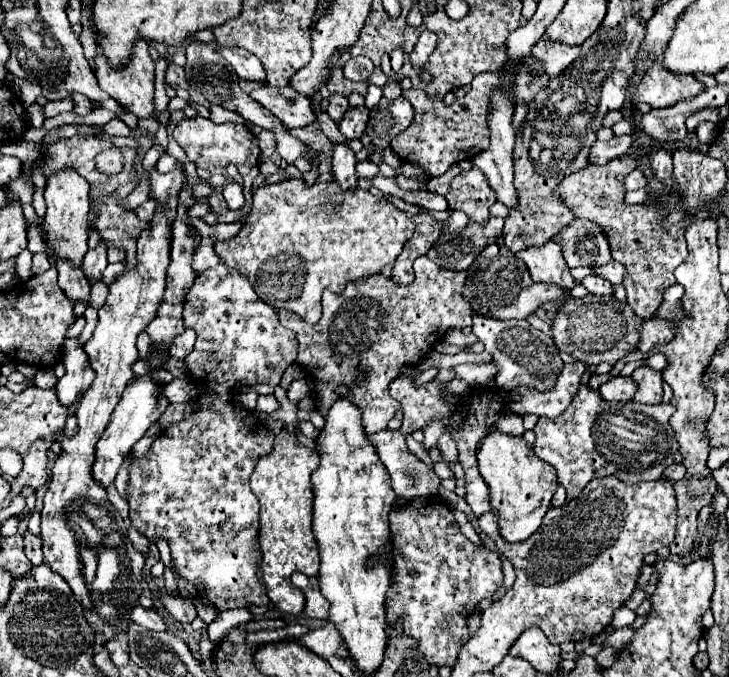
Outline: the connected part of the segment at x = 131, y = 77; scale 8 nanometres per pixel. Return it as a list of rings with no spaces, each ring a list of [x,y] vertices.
[[[139,40],[139,42],[135,44],[135,52],[133,52],[131,62],[129,62],[125,68],[121,68],[121,70],[111,68],[111,66],[105,62],[105,58],[99,54],[99,48],[97,48],[97,72],[95,72],[95,74],[97,74],[97,80],[99,80],[99,88],[105,90],[115,102],[119,102],[119,106],[123,106],[127,112],[135,114],[137,118],[155,116],[155,120],[157,120],[159,124],[169,126],[169,112],[167,112],[167,110],[163,110],[163,112],[159,112],[159,114],[155,112],[155,104],[153,104],[155,64],[153,64],[153,60],[151,60],[151,56],[149,56],[149,46],[147,46],[143,40]]]

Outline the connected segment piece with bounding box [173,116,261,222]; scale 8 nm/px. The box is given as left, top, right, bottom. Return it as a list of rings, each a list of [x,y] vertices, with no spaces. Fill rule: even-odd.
[[[183,118],[175,130],[173,138],[179,142],[179,146],[185,150],[187,158],[203,170],[209,170],[211,174],[225,174],[225,168],[229,164],[235,164],[239,168],[239,174],[243,176],[243,196],[245,196],[245,206],[241,210],[229,210],[221,192],[211,192],[207,198],[207,204],[213,214],[217,214],[217,222],[235,222],[251,212],[251,184],[253,178],[259,174],[259,140],[257,136],[245,126],[245,124],[213,124],[209,118]]]

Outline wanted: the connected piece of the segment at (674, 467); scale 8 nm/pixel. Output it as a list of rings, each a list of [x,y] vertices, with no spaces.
[[[671,464],[671,466],[667,466],[665,472],[663,472],[663,478],[671,480],[671,482],[681,480],[683,476],[685,476],[685,468],[683,468],[683,464]]]

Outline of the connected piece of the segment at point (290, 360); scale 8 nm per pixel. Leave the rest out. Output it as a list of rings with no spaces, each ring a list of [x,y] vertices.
[[[217,264],[195,278],[195,284],[187,292],[185,326],[197,332],[195,348],[185,356],[185,366],[193,376],[191,382],[197,388],[199,408],[185,420],[165,428],[151,444],[145,458],[137,458],[129,468],[127,502],[133,528],[141,532],[149,542],[165,538],[171,548],[171,568],[177,576],[197,588],[197,596],[209,600],[219,610],[267,606],[267,594],[259,580],[259,502],[249,488],[249,478],[257,460],[273,450],[273,434],[253,418],[249,410],[235,402],[235,386],[269,384],[277,386],[283,372],[295,364],[297,340],[295,332],[283,328],[271,306],[267,306],[251,288],[251,284],[225,264]]]

